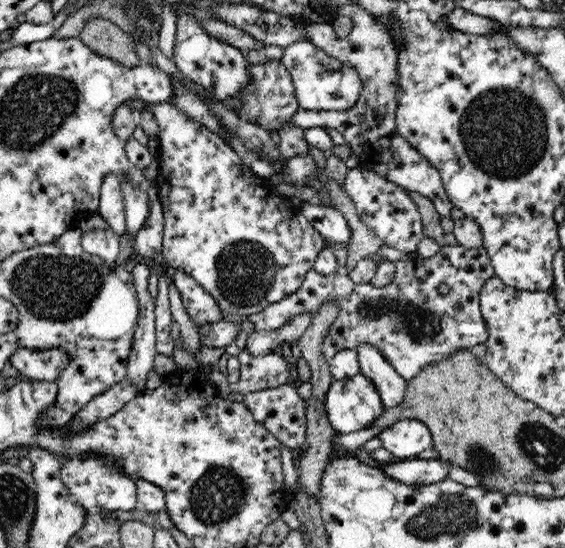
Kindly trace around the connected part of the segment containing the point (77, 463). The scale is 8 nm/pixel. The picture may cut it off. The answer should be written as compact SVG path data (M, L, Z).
M86 456L85 458L66 458L60 470L62 481L67 485L73 500L84 509L109 509L128 511L138 507L136 482L122 474L112 460L104 456Z

